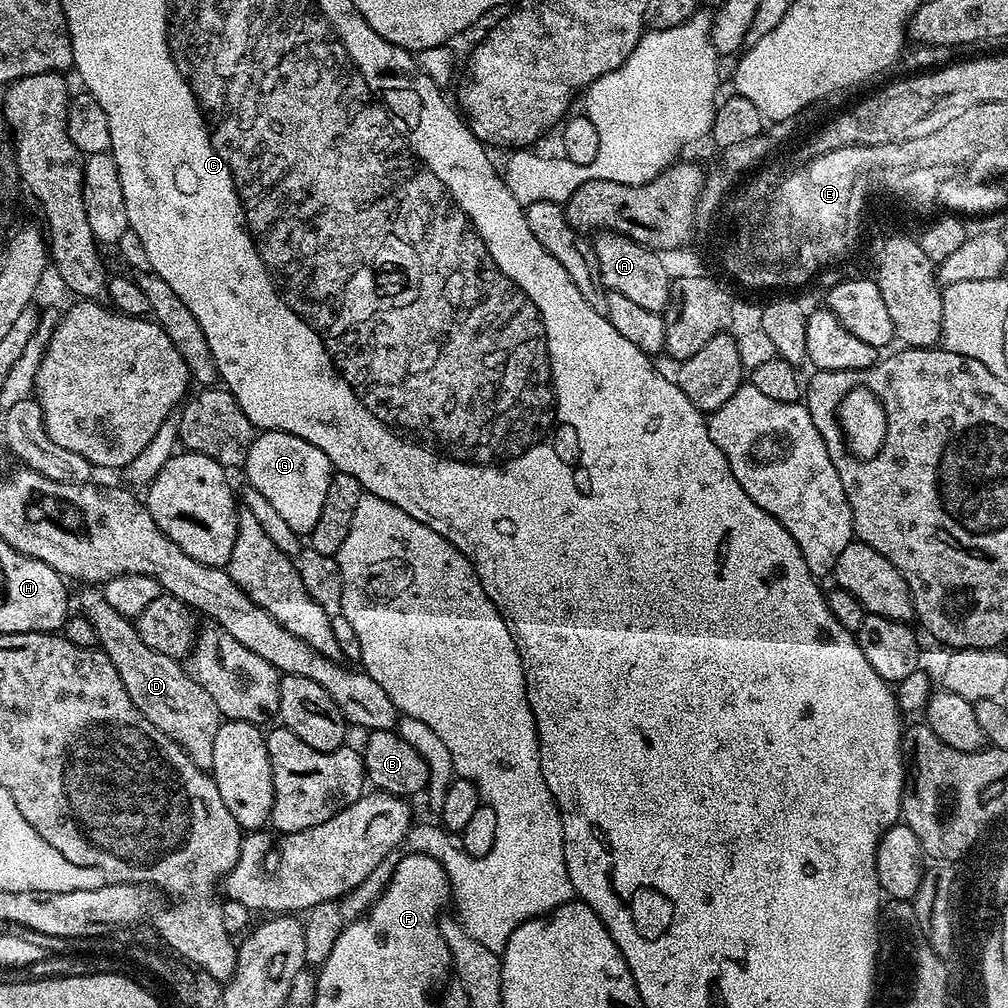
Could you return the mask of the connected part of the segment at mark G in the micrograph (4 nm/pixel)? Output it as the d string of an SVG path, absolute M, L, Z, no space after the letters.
M261 431L252 441L242 465L242 472L248 475L247 483L274 506L290 529L299 534L311 534L314 526L318 526L333 471L330 458L326 458L318 446L310 446L310 442L285 432Z

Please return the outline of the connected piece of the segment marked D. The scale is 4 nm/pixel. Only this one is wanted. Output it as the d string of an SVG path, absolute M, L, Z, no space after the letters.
M88 586L80 596L79 611L87 616L90 626L94 626L96 643L99 651L105 652L114 662L114 670L122 678L122 686L126 686L126 694L130 694L130 702L138 706L138 710L162 734L166 734L191 760L197 768L211 769L214 762L214 734L218 734L222 717L218 706L214 706L214 698L198 686L198 682L187 667L177 657L158 654L158 650L150 650L146 642L136 633L135 623L127 616L120 616L110 602L106 602L103 591Z

